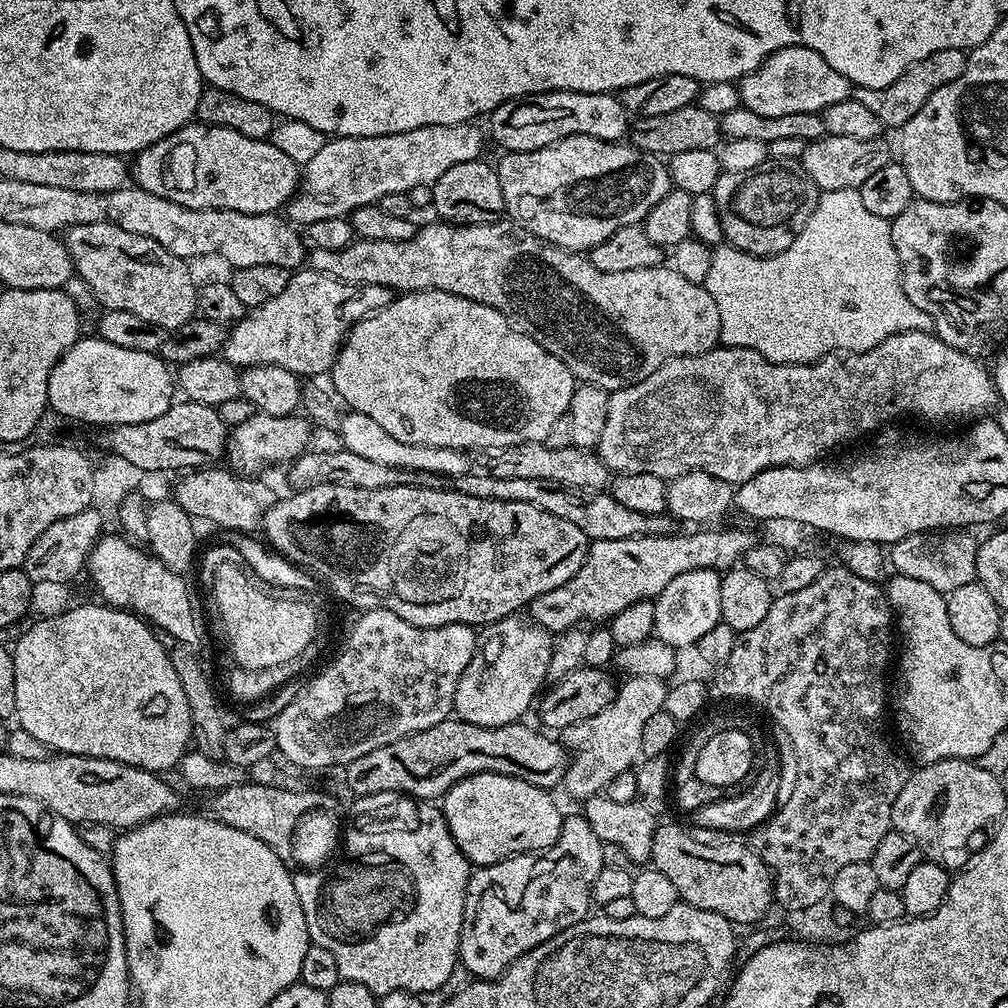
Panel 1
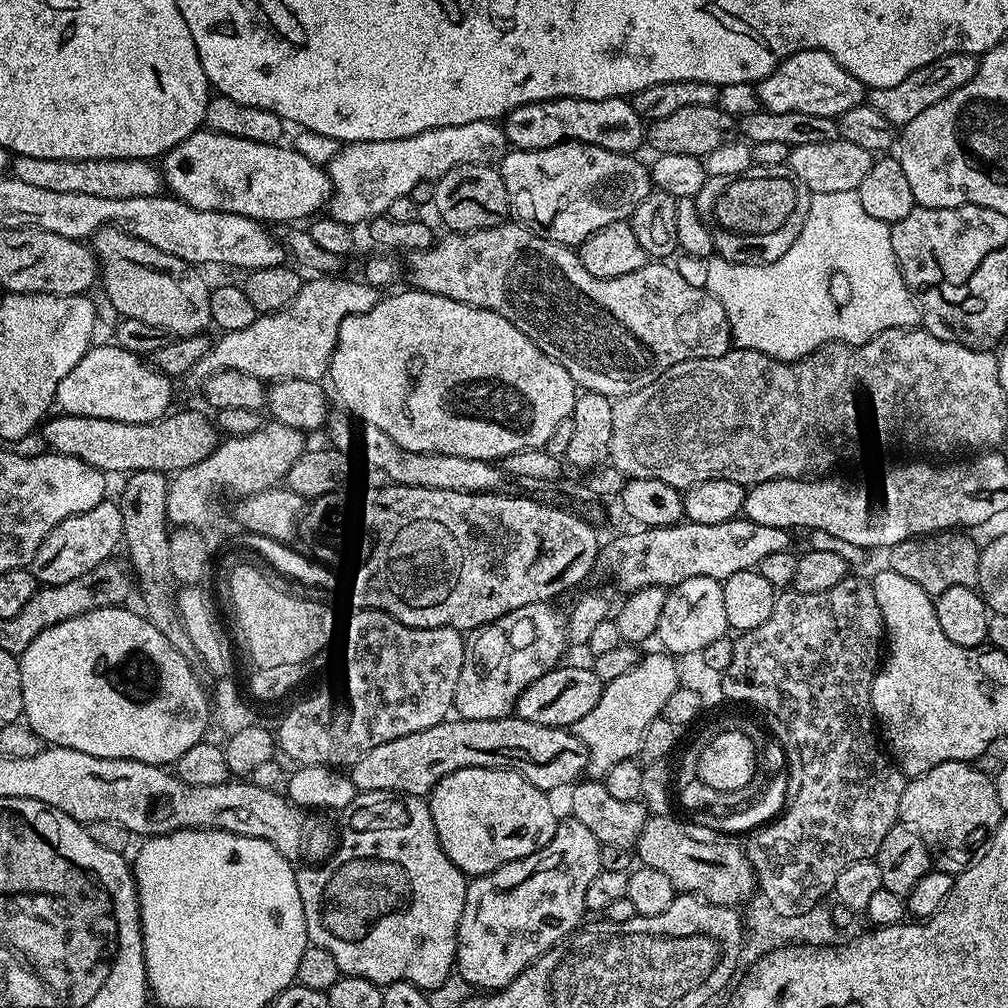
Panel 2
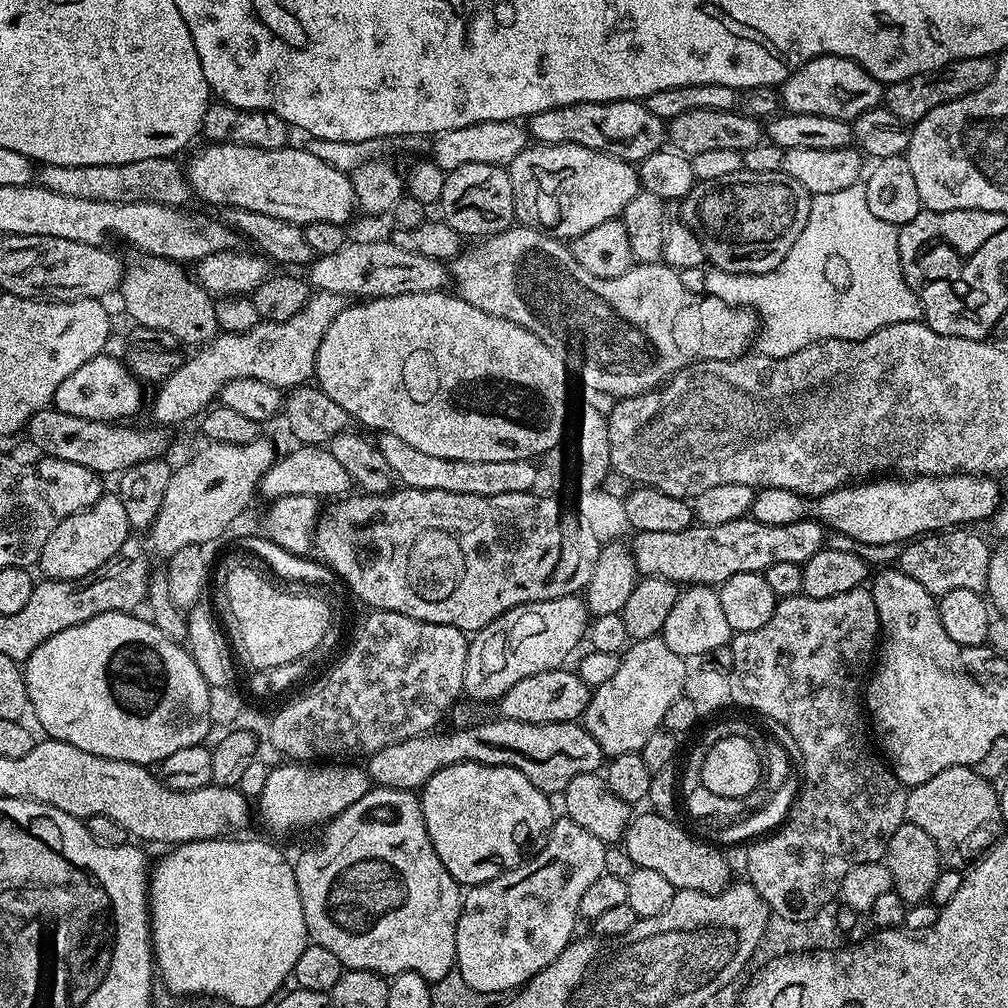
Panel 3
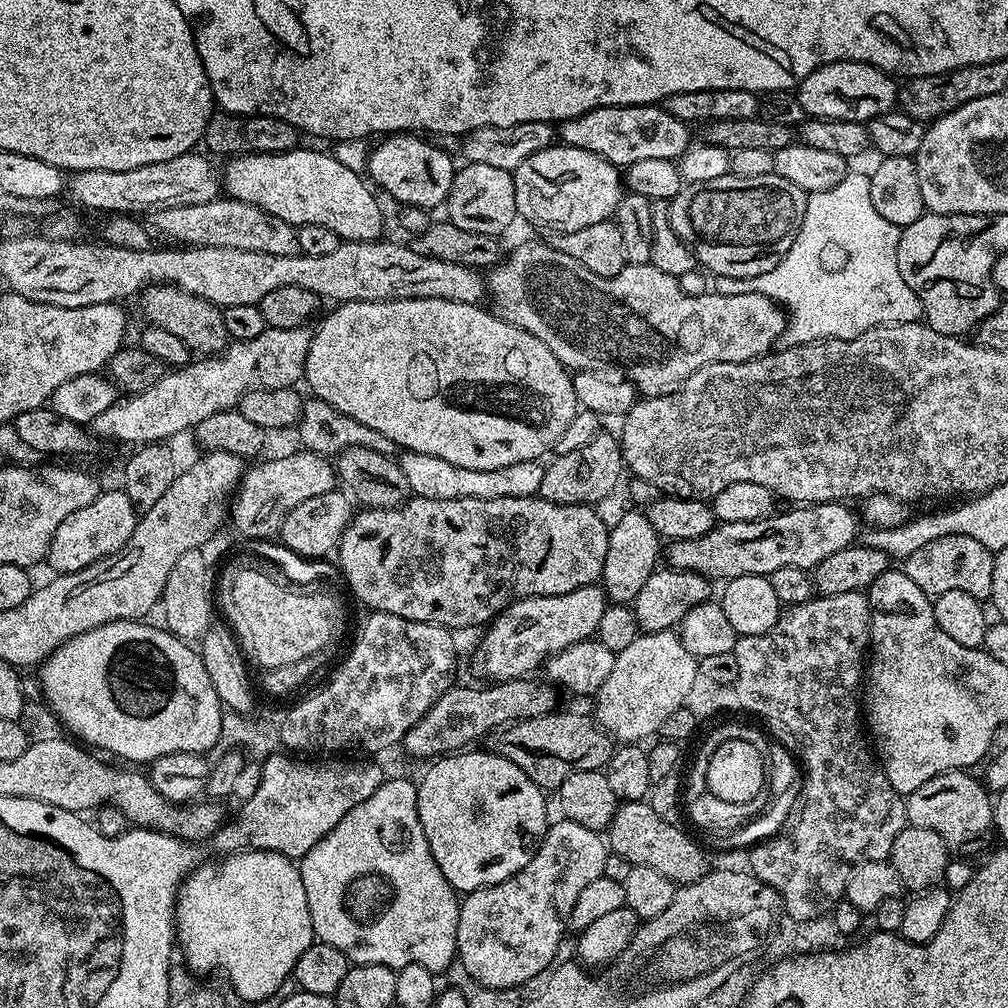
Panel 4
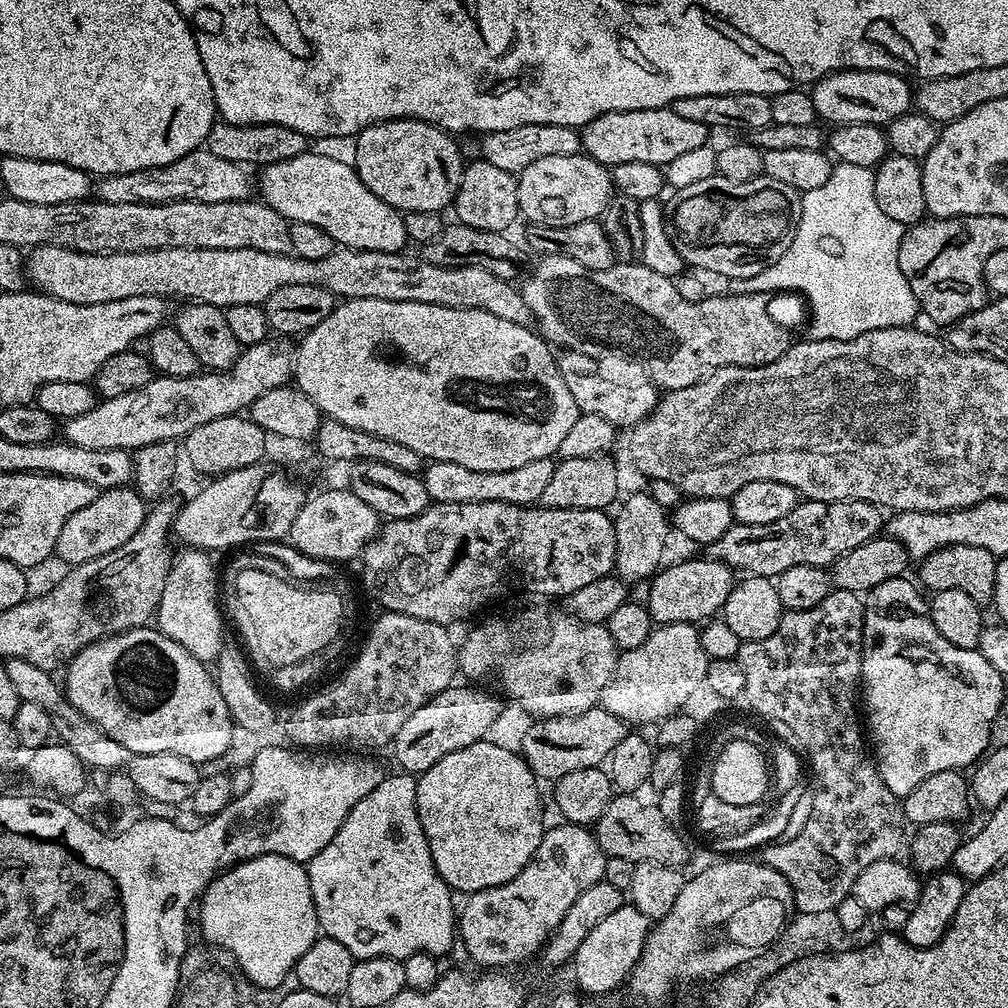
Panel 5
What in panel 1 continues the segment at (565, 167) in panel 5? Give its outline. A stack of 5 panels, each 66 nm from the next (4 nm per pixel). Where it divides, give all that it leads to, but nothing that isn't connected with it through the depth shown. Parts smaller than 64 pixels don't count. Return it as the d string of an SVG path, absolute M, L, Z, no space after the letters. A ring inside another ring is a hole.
M571 136L542 150L510 152L503 158L505 160L498 164L498 171L507 215L547 244L567 248L569 252L583 253L598 246L598 242L606 242L614 230L640 224L672 188L667 163L659 156L651 156L649 152L632 147L628 142Z

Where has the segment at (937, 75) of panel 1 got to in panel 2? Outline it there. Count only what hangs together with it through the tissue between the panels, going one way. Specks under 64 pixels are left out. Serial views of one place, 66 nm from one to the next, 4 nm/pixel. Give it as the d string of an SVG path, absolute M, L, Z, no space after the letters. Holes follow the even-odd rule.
M952 52L948 56L938 58L926 66L914 70L914 74L902 78L902 82L898 82L898 86L871 89L867 93L866 100L893 126L903 126L914 122L914 118L918 118L918 114L922 114L922 110L930 110L930 106L934 106L934 102L942 102L942 98L954 94L954 90L966 86L966 82L970 82L974 78L977 65L978 60L973 53Z

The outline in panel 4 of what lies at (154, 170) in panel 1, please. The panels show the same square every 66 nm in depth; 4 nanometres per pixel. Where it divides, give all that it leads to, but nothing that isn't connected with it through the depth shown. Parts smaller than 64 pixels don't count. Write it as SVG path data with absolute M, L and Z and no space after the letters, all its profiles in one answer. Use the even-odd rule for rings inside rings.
M297 147L292 152L282 154L254 154L253 156L234 156L222 168L222 188L233 200L250 202L266 214L274 214L282 218L282 222L299 226L313 224L326 226L340 236L341 241L349 240L379 240L384 228L384 216L380 213L380 204L376 196L364 185L364 176L350 170L338 162L335 155L324 153L324 150L314 151Z

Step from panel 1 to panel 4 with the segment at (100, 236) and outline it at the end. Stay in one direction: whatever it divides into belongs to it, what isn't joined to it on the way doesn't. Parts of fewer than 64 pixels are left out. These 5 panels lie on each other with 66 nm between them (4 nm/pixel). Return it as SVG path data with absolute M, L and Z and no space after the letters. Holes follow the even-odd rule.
M152 284L139 293L139 300L144 307L145 321L180 338L192 354L199 354L201 357L215 356L228 347L230 341L226 334L223 311L206 302L206 298L198 298L173 284Z

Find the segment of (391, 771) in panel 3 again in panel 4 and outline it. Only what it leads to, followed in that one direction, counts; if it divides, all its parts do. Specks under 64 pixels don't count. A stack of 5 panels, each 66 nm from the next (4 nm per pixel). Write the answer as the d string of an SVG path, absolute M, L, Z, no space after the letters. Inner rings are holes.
M557 710L533 720L522 720L505 727L490 744L491 751L506 757L522 774L526 774L539 788L559 789L570 774L598 772L608 767L614 751L614 741L591 715Z

